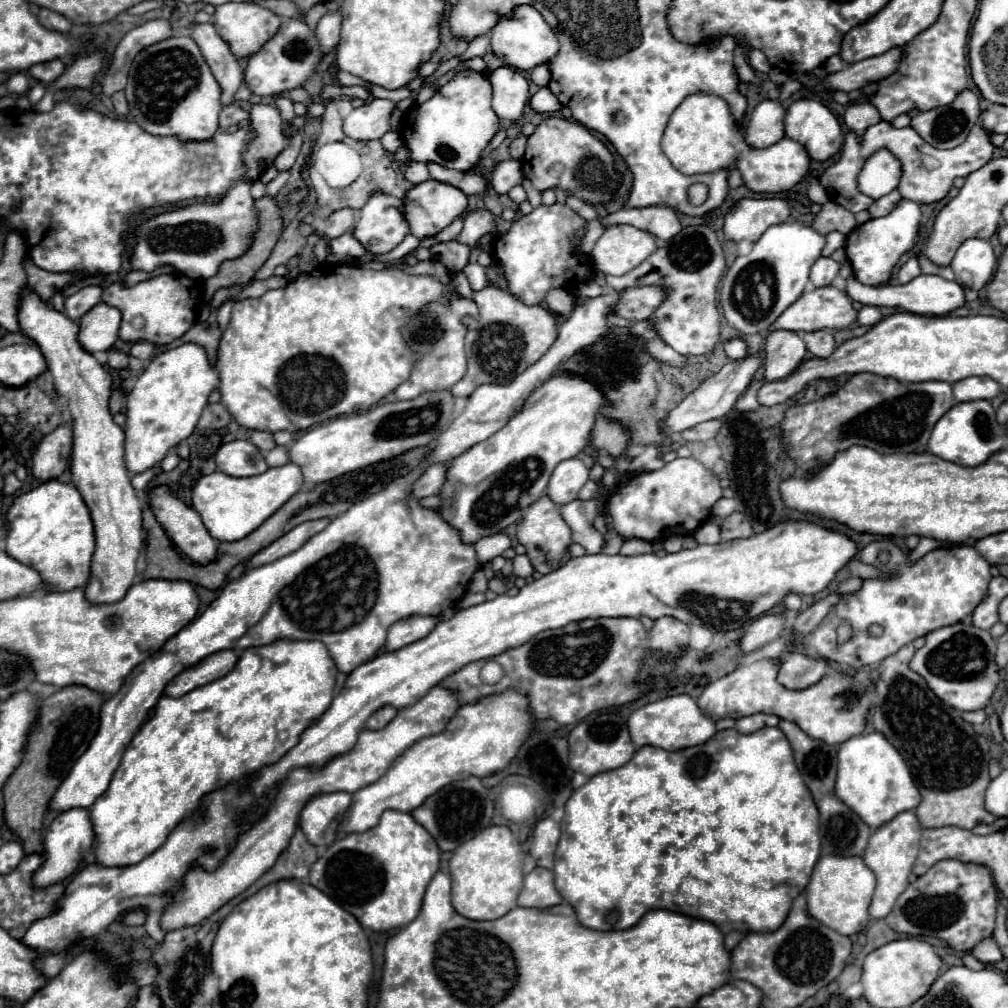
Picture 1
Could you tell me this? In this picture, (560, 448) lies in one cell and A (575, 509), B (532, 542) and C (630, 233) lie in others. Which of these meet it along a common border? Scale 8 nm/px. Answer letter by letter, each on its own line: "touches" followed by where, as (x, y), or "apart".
A: apart
B: touches (526, 509)
C: apart

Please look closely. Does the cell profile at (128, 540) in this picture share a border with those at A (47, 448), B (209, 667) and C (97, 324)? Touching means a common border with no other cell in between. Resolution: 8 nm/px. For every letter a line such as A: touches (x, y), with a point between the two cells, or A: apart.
A: touches (72, 443)
B: apart
C: touches (79, 343)

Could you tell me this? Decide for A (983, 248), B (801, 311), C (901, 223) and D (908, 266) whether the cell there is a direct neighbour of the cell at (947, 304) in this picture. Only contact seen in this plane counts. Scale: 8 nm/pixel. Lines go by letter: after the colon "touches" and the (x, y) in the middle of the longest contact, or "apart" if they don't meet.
A: touches (957, 282)
B: touches (846, 294)
C: touches (868, 284)
D: touches (909, 281)

